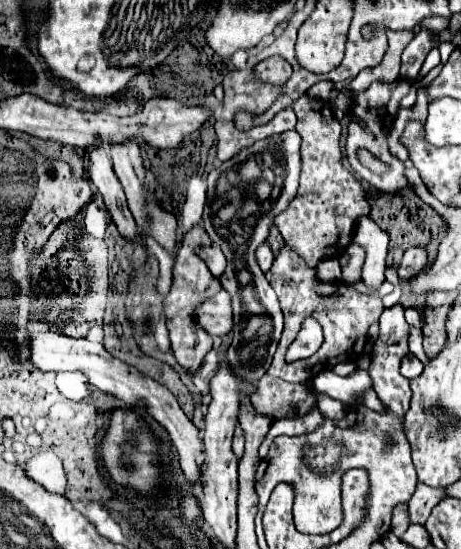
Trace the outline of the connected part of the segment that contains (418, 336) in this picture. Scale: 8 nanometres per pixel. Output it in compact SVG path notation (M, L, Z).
M411 327L410 331L410 337L409 337L409 349L410 352L420 361L426 365L429 362L429 359L426 357L426 354L424 353L424 349L422 346L422 340L423 340L423 335L421 329Z

